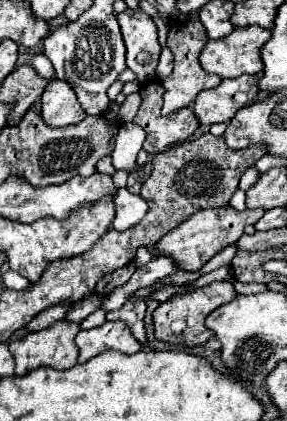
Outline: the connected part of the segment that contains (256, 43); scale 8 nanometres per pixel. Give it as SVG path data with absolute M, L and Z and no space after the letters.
M235 27L225 39L209 39L201 51L201 67L209 73L239 77L243 73L263 71L261 47L269 41L271 31L263 27Z

